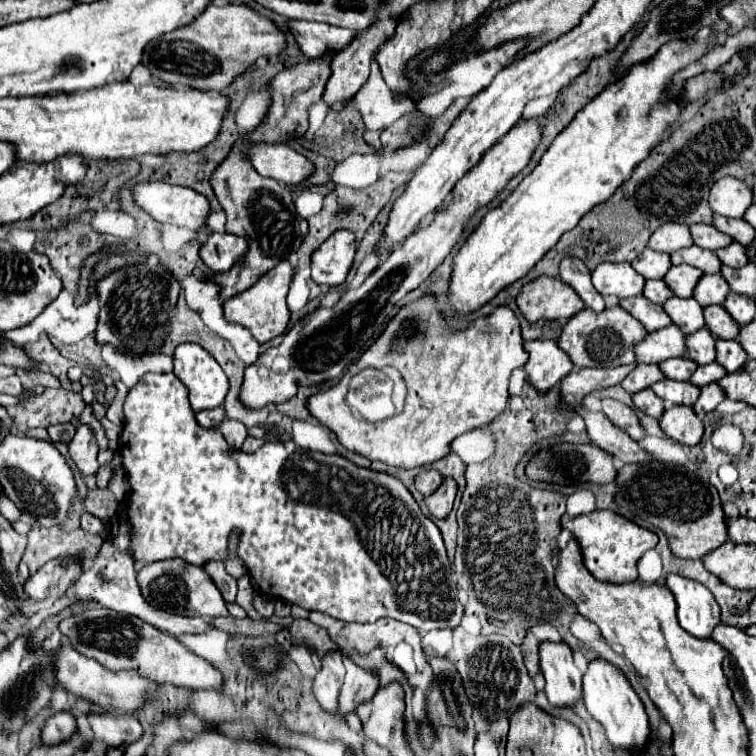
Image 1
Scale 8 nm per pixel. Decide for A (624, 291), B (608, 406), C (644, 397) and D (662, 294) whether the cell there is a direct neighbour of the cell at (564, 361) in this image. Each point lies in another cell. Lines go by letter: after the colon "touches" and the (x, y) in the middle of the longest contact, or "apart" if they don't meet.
A: apart
B: apart
C: apart
D: apart

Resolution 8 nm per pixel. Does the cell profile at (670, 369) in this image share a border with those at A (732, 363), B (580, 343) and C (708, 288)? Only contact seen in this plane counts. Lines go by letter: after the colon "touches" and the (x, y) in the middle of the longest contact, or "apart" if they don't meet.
A: apart
B: apart
C: apart

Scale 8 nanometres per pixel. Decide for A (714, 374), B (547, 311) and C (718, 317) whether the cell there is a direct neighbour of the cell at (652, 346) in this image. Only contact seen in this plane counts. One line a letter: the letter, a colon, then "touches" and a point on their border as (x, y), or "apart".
A: apart
B: apart
C: apart

